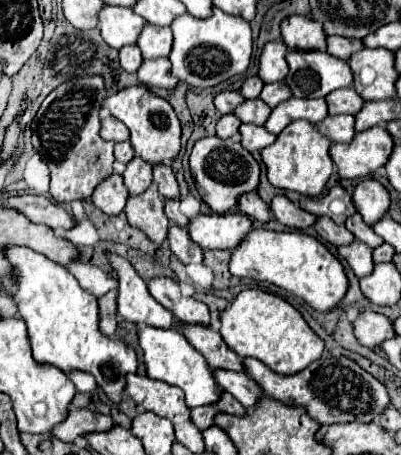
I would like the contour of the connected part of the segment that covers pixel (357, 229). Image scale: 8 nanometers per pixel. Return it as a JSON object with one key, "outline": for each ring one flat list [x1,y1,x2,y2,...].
{"outline":[[353,214,353,218,347,218,347,220,345,220,345,226,347,226,347,230,349,230,357,240,365,242,369,248,377,248,377,246,383,244,383,238,377,236,377,234,373,232,373,228,367,226,359,214]]}

